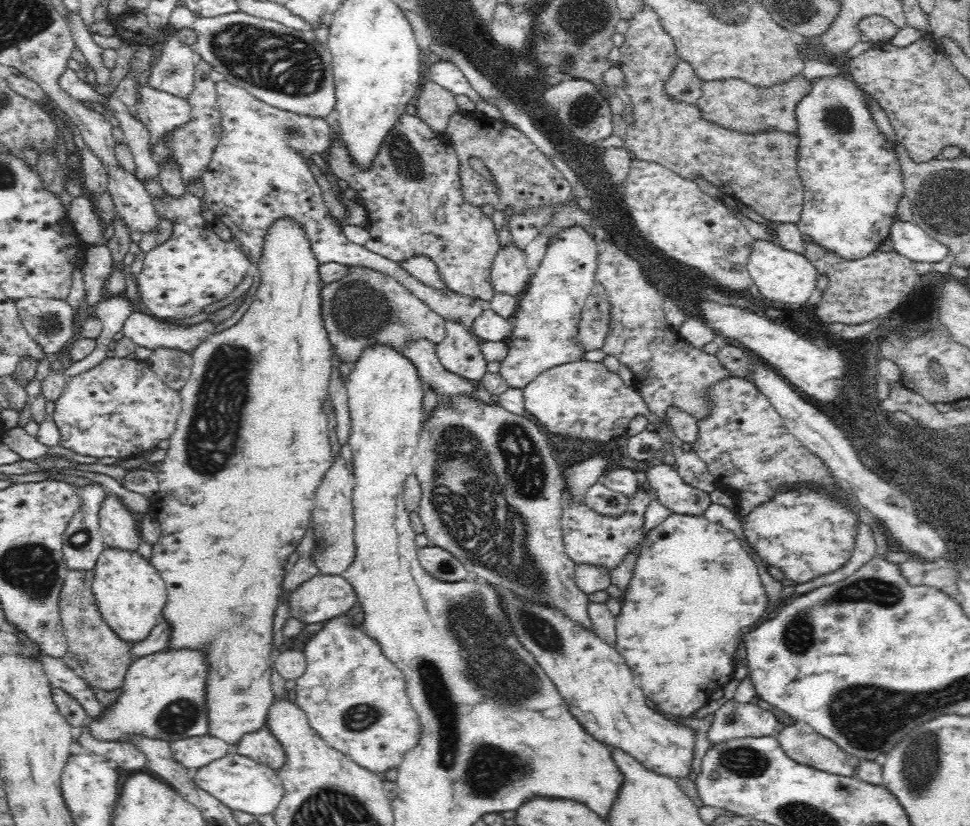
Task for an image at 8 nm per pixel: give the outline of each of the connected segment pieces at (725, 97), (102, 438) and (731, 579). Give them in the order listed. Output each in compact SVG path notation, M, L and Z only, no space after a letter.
M802 73L796 74L787 82L770 87L754 86L736 78L703 83L702 98L698 98L695 102L703 118L717 123L720 127L726 127L730 131L738 131L742 135L769 129L796 134L798 127L794 107L810 92L810 80L806 80Z
M106 357L86 372L71 376L63 385L62 394L51 404L49 413L60 429L60 445L74 453L91 457L130 459L152 448L163 446L176 428L174 414L179 411L179 391L162 382L146 362L138 359Z
M670 513L658 526L649 530L646 535L646 550L642 548L640 554L646 554L646 560L636 560L634 576L631 577L628 588L626 588L621 602L621 610L616 619L616 644L615 649L622 655L626 664L642 680L641 689L647 696L655 710L665 717L672 718L674 722L687 724L688 720L694 720L691 714L705 705L711 697L711 692L719 688L730 692L733 687L733 668L730 668L730 654L738 648L734 640L738 640L738 632L746 632L754 620L763 617L768 612L768 598L766 591L758 575L758 561L749 549L744 548L742 540L734 533L722 527L719 523L708 521L702 515L690 515L689 513Z

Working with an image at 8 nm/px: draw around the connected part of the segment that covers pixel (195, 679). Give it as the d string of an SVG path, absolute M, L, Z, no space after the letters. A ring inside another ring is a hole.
M166 648L144 657L132 657L122 684L122 693L109 708L105 708L102 716L89 720L86 724L87 730L102 741L129 742L132 737L140 735L140 737L162 739L171 744L178 739L206 735L207 676L208 663L206 663L204 653L198 649Z

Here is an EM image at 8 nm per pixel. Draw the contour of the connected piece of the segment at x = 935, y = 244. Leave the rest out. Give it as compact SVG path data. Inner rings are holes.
M895 220L893 223L887 238L899 255L915 264L940 262L950 254L948 248L926 234L920 226L908 221Z

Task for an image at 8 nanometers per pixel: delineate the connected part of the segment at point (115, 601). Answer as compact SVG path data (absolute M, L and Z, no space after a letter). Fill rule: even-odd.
M107 547L100 552L92 573L92 592L104 622L120 639L135 643L154 628L167 599L166 583L140 552Z

